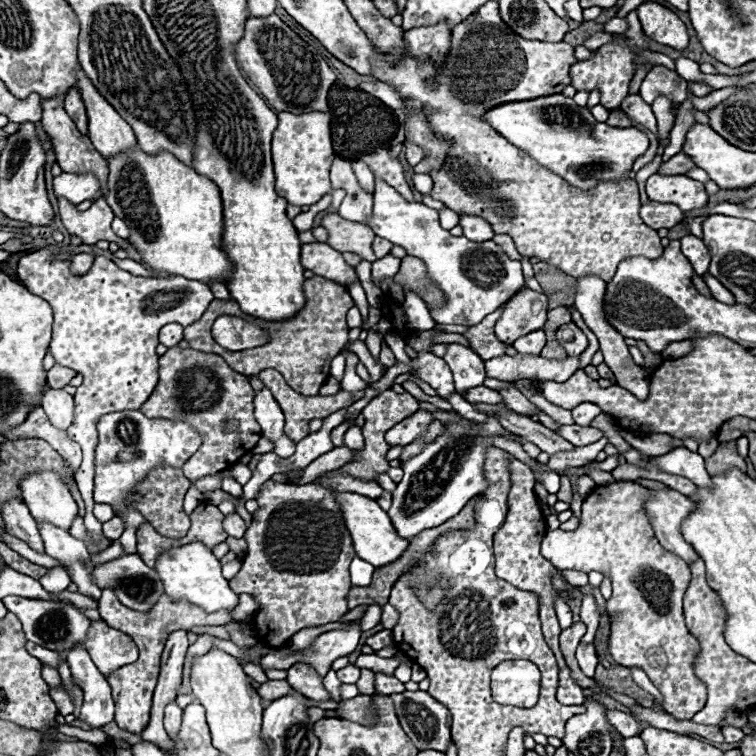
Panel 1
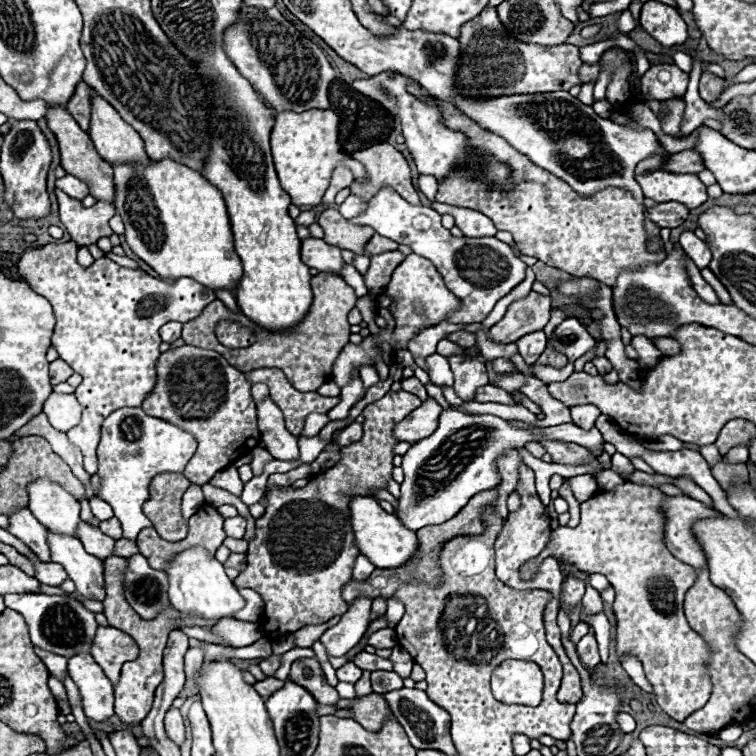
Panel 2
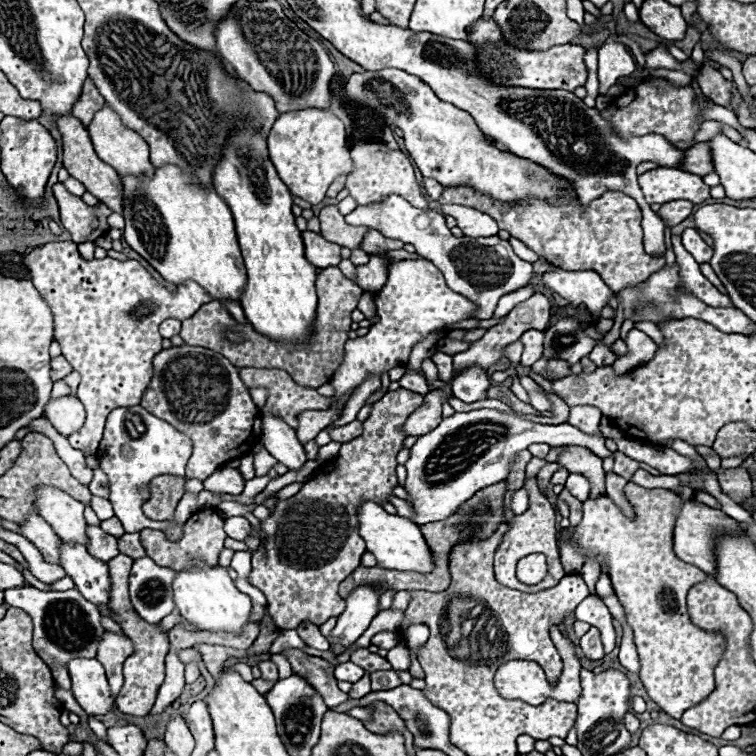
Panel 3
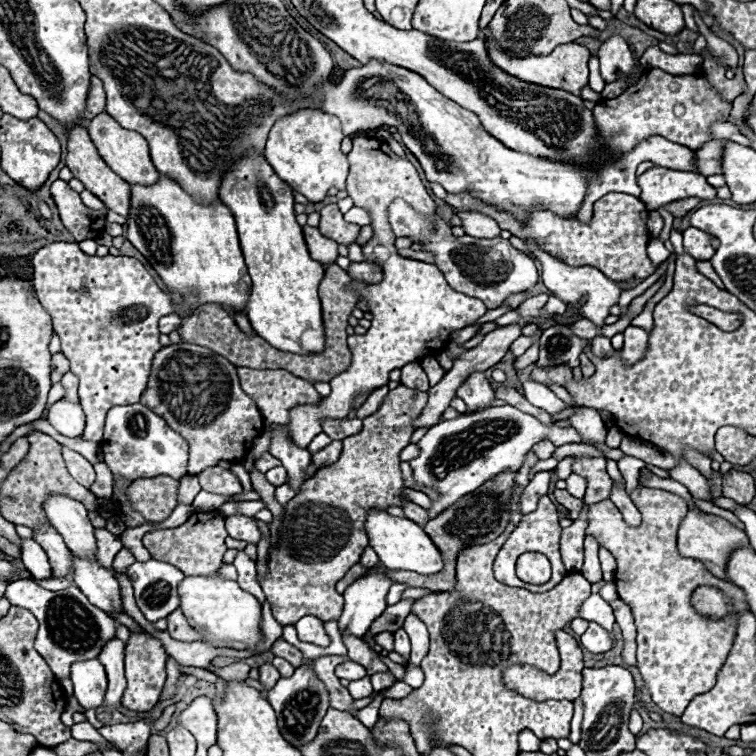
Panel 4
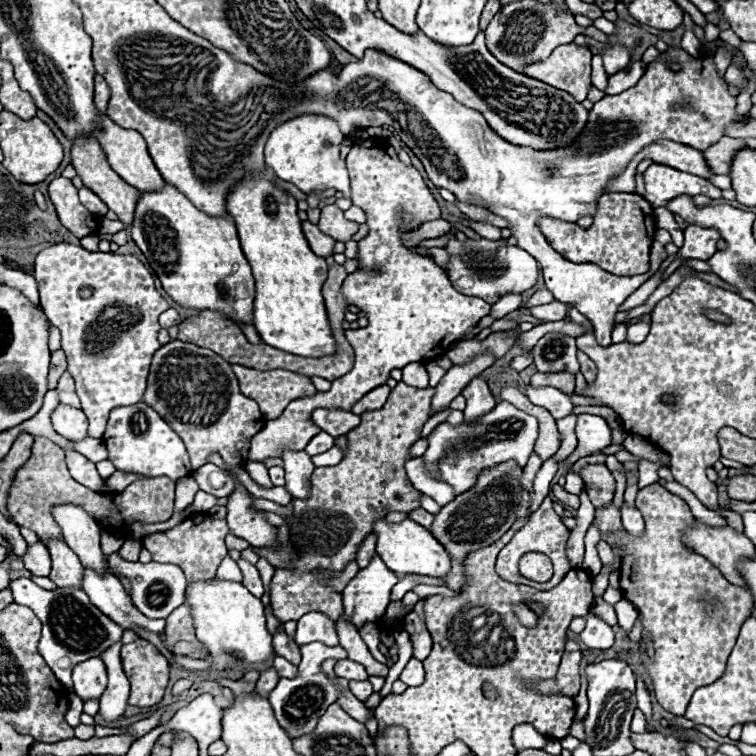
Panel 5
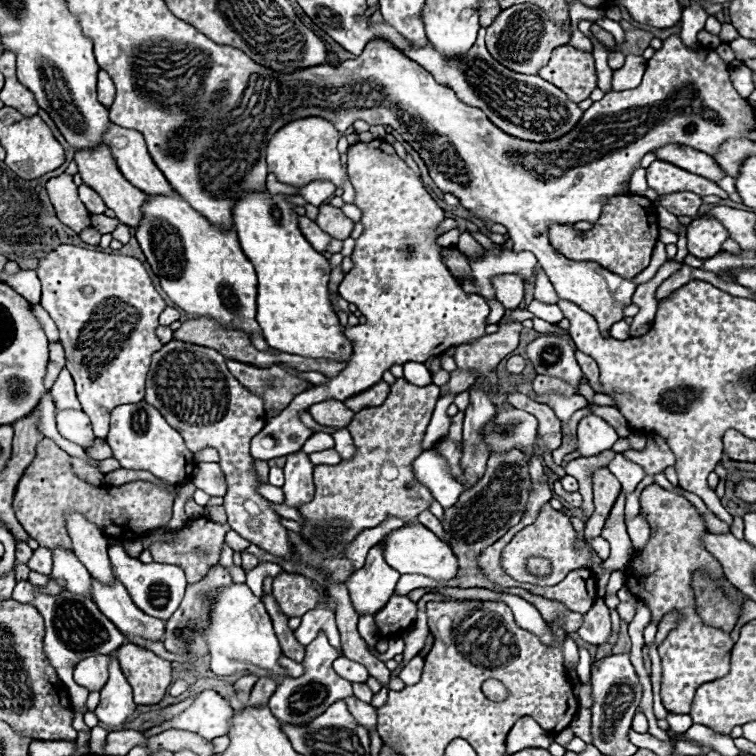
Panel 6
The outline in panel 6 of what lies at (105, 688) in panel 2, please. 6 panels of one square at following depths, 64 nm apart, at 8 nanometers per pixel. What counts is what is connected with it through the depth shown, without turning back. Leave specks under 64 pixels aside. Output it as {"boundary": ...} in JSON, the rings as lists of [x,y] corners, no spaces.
{"boundary":[[[100,654],[78,662],[74,668],[74,680],[88,692],[100,692],[108,682],[108,656]]]}

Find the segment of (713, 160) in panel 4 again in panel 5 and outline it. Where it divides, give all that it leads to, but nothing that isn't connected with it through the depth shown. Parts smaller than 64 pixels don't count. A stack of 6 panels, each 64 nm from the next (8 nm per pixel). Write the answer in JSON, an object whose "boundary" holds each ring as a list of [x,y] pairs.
{"boundary":[[[722,136],[716,144],[712,144],[712,148],[706,148],[702,154],[704,154],[704,158],[710,164],[710,172],[714,172],[714,174],[728,174],[732,156],[738,150],[742,150],[742,148],[746,148],[746,146],[740,140]]]}

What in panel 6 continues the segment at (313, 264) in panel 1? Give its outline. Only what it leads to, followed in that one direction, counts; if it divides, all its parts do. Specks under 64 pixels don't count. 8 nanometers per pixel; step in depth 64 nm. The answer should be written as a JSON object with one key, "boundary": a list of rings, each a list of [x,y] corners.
{"boundary":[[[300,216],[298,220],[300,220],[300,230],[302,230],[302,234],[308,238],[308,242],[312,244],[312,248],[314,248],[316,252],[326,252],[328,246],[330,246],[330,242],[332,242],[332,238],[330,238],[326,232],[322,232],[322,230],[316,226],[316,222],[308,220],[306,216]]]}

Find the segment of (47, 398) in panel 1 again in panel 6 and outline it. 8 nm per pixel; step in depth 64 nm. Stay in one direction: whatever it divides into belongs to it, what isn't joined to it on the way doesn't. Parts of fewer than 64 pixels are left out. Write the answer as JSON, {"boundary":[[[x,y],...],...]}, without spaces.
{"boundary":[[[82,410],[80,412],[56,412],[56,426],[58,426],[58,432],[66,440],[76,442],[80,446],[86,446],[94,440],[90,420]]]}

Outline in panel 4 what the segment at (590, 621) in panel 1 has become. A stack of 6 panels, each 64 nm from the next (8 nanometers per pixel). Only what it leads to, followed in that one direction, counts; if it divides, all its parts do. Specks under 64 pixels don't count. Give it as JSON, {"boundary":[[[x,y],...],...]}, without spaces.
{"boundary":[[[586,536],[584,546],[586,546],[586,558],[584,558],[584,566],[580,568],[580,572],[590,584],[596,584],[602,580],[602,570],[600,570],[600,560],[598,560],[598,544],[592,536]]]}

